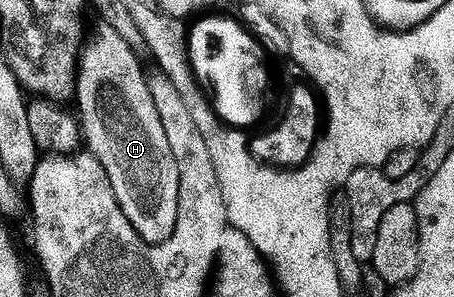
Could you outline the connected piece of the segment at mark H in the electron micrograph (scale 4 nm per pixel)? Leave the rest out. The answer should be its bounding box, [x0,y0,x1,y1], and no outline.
[72,23,180,244]

